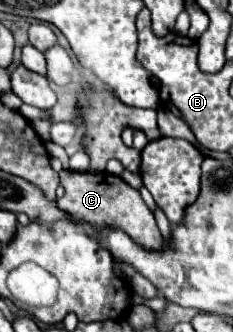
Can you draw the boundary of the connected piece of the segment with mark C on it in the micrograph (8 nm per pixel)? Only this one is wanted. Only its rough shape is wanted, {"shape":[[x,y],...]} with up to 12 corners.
{"shape":[[60,171],[56,201],[148,251],[164,241],[142,195],[110,173]]}

